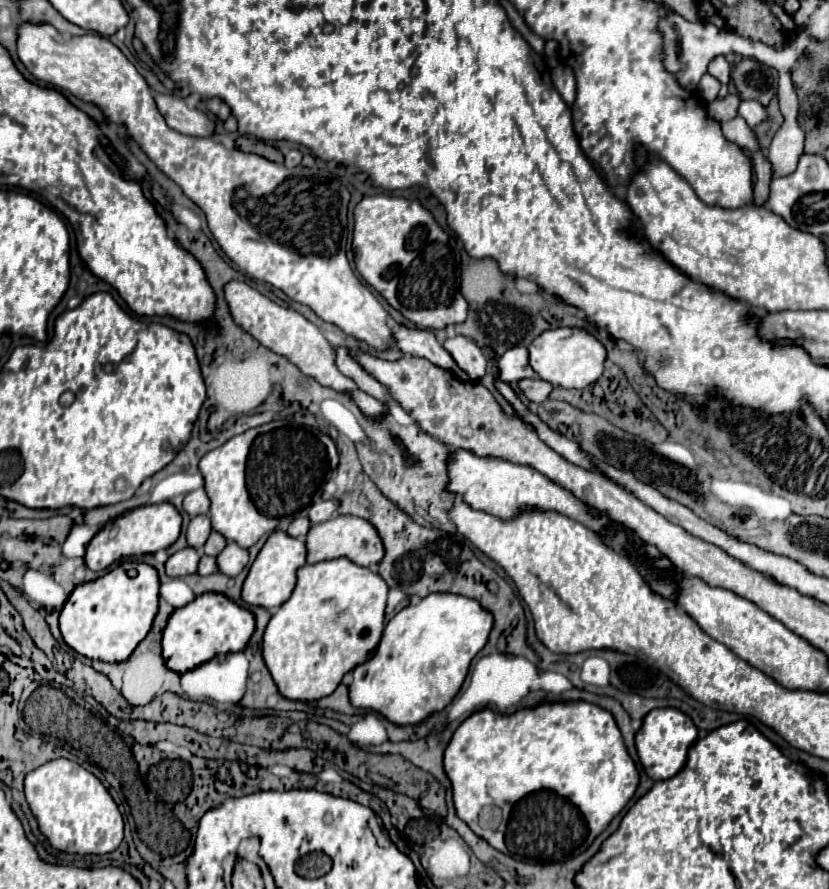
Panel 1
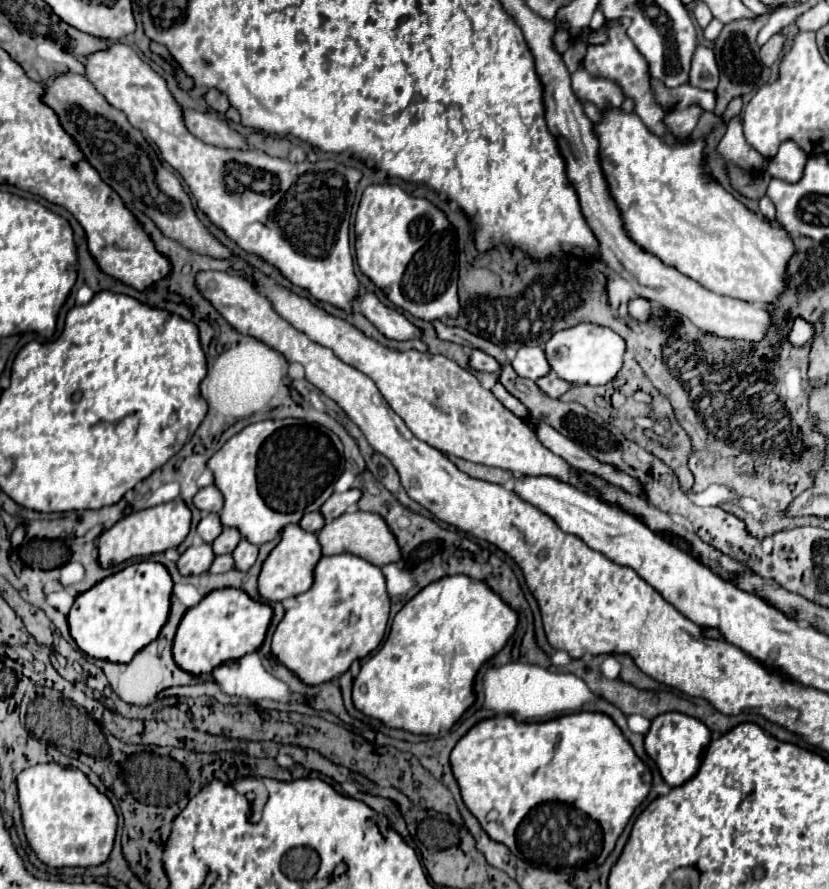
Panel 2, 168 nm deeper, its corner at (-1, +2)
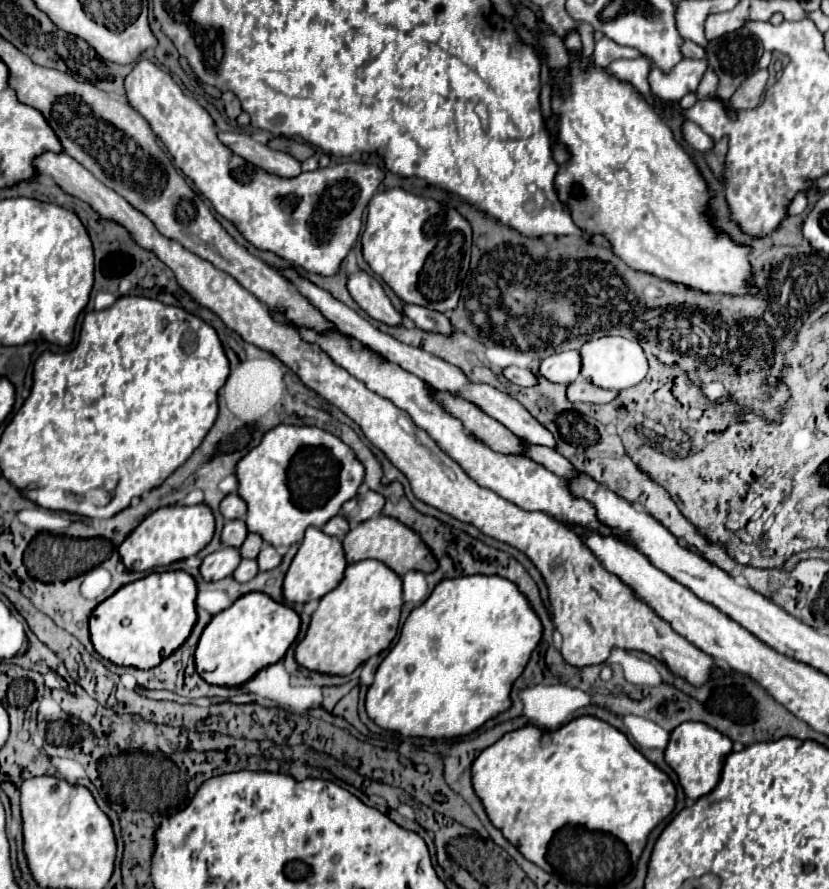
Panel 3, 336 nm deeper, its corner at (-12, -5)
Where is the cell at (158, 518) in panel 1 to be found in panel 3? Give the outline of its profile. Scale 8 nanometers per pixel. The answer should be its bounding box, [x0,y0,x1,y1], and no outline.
[118,503,214,571]

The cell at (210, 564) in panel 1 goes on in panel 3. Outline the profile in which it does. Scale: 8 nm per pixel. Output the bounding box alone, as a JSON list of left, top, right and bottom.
[232,559,258,583]

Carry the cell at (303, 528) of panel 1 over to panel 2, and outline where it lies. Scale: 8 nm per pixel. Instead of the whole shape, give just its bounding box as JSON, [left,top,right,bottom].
[299,512,325,532]

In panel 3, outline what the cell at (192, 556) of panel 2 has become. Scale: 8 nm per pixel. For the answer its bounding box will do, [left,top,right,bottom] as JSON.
[200,547,240,581]

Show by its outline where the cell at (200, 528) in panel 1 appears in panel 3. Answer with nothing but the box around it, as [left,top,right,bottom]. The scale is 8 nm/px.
[220,519,248,547]

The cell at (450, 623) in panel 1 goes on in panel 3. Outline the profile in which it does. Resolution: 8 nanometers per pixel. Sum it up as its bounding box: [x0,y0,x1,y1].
[366,575,542,739]

